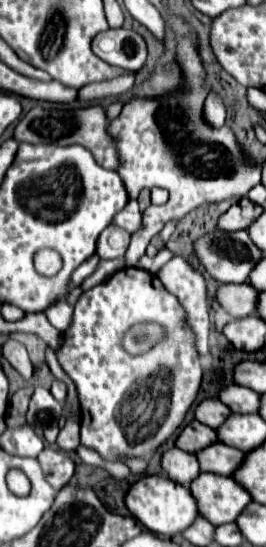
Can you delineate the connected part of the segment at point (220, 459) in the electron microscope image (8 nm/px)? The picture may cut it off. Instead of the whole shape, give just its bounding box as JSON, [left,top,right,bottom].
[196,443,244,475]

